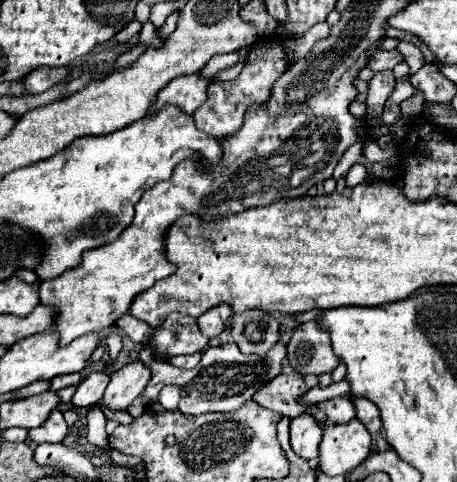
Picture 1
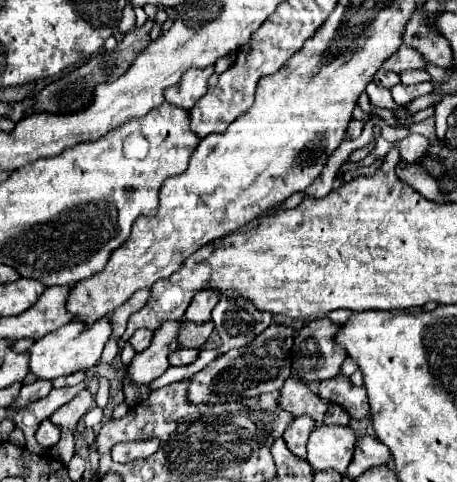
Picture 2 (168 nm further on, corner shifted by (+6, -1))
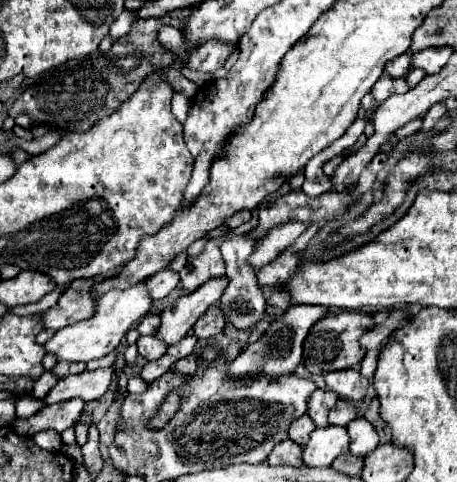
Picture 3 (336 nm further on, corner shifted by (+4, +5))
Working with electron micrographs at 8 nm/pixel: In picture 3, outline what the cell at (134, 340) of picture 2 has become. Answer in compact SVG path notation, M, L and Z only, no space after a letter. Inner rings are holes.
M140 336L136 344L138 344L140 356L146 358L148 362L150 360L158 360L160 356L164 356L166 354L166 348L168 348L162 340L156 340L154 336Z

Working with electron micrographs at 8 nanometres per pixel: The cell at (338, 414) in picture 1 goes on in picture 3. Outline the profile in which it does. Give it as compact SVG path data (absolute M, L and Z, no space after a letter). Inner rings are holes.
M338 400L336 406L330 410L330 424L334 426L348 426L348 422L352 422L356 418L356 404L348 402L348 400Z

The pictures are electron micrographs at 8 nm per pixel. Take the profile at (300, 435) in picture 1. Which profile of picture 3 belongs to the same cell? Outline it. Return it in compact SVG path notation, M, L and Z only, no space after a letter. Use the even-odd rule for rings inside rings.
M304 414L302 418L296 418L290 428L288 428L288 438L294 440L298 446L304 446L308 442L310 432L316 428L316 424L312 422L312 418L308 418L308 414Z

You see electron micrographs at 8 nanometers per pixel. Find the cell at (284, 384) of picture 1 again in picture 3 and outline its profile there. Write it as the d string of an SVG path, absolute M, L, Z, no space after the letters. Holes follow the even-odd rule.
M316 390L316 394L312 394L310 404L308 404L308 416L314 420L314 424L318 428L328 426L328 412L336 404L336 400L338 400L338 396L334 392Z

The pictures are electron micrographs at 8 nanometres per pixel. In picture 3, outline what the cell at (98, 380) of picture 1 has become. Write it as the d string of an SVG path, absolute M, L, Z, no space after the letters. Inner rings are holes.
M72 398L72 400L58 402L58 404L50 404L30 418L18 418L18 422L14 424L14 430L24 436L34 436L36 432L48 430L48 428L56 432L64 432L66 428L78 422L84 406L86 402L82 398Z

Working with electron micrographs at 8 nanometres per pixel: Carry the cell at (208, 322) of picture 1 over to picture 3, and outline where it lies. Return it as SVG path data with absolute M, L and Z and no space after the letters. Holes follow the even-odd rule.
M226 234L220 238L212 238L206 242L204 250L198 256L188 258L186 266L180 272L180 282L184 292L192 292L200 288L208 278L224 276L224 262L220 256L220 244L226 240Z

